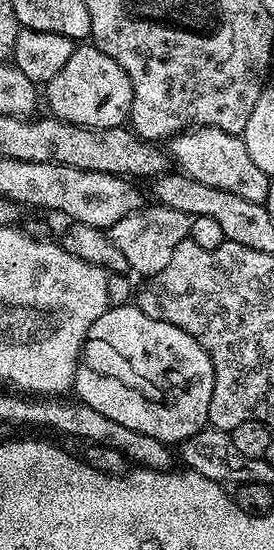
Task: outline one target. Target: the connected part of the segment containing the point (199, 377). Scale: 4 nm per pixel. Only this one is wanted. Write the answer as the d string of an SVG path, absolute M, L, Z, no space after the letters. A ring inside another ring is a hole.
M118 303L114 306L118 311L118 325L110 325L110 341L86 339L82 345L73 392L78 393L76 397L79 402L95 408L108 419L158 439L166 446L181 446L189 437L207 428L210 419L208 403L212 403L214 386L212 359L204 347L200 347L192 335L180 331L180 327L152 319L152 315L144 315L144 311L140 311L134 303Z

